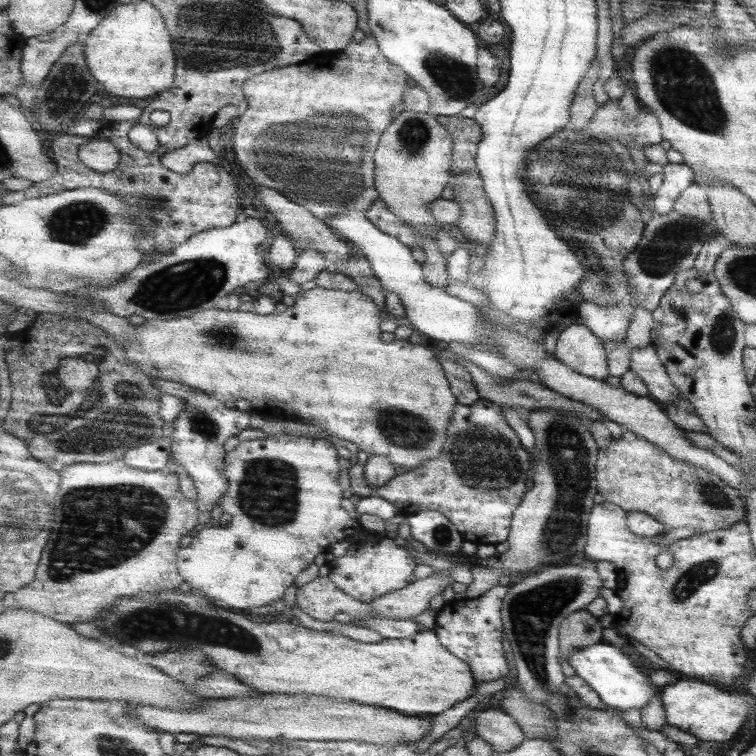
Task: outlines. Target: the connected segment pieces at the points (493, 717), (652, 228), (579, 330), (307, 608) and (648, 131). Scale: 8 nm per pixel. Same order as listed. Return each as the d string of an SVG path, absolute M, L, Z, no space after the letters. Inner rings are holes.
M483 710L477 716L477 736L485 738L495 752L511 752L517 750L525 740L527 732L521 728L517 718L507 714L505 710Z
M669 212L669 214L653 214L651 220L645 222L643 228L643 238L637 242L635 250L629 254L625 260L625 272L629 276L629 288L637 296L643 308L653 312L665 294L673 286L673 280L685 272L691 270L695 264L695 258L707 240L713 240L717 236L717 228L711 222L693 218L693 216L683 216L679 212Z
M573 324L559 334L555 358L571 370L601 382L611 376L605 342L585 324Z
M317 576L313 582L301 586L297 592L297 604L301 612L321 622L331 622L337 614L347 614L353 622L371 616L371 606L343 592L331 576Z
M607 100L591 124L579 132L585 138L595 140L617 140L625 148L635 148L643 152L643 146L653 146L661 142L661 122L649 110L641 108L637 116L627 116L621 110L619 100Z

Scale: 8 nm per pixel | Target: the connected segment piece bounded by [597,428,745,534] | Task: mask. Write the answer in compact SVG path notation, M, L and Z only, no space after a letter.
M623 428L619 440L611 440L609 448L601 448L597 466L599 496L625 512L643 512L657 520L665 530L695 528L699 534L727 530L745 518L743 500L725 486L715 474L675 460L659 446Z

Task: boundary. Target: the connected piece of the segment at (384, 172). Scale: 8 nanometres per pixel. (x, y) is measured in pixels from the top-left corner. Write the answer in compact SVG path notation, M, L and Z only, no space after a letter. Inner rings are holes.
M405 110L385 130L385 136L381 138L381 146L375 158L377 190L381 192L381 200L385 200L387 206L401 220L417 228L421 234L425 234L425 228L433 224L443 228L443 224L439 224L439 220L433 216L429 204L439 200L451 184L451 178L455 174L453 152L455 152L453 136L437 120L437 116L429 112Z

